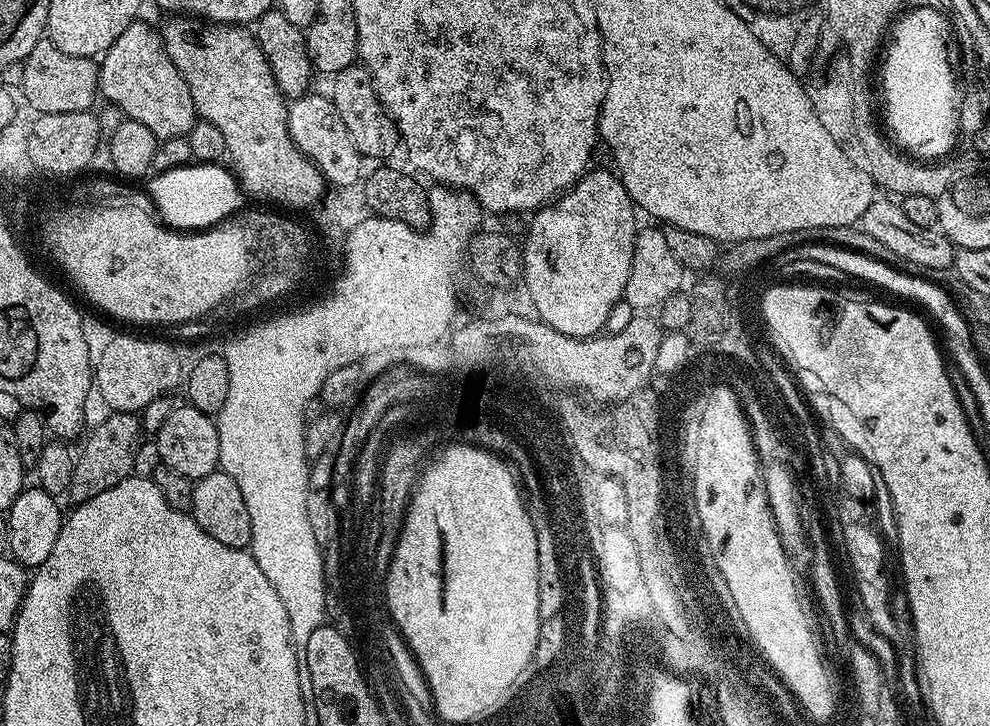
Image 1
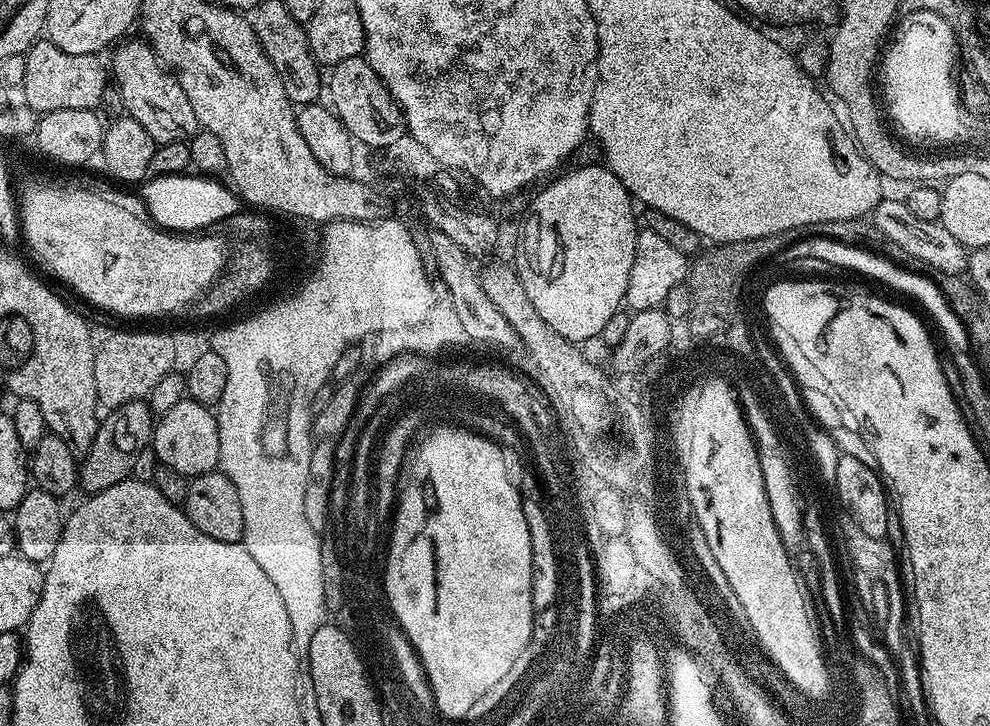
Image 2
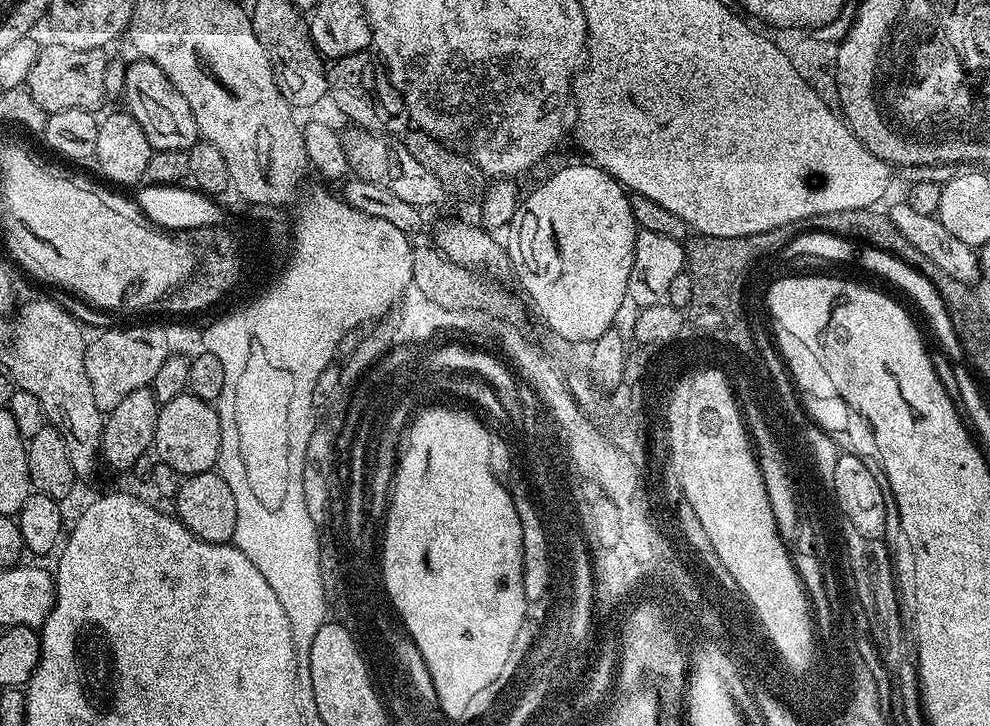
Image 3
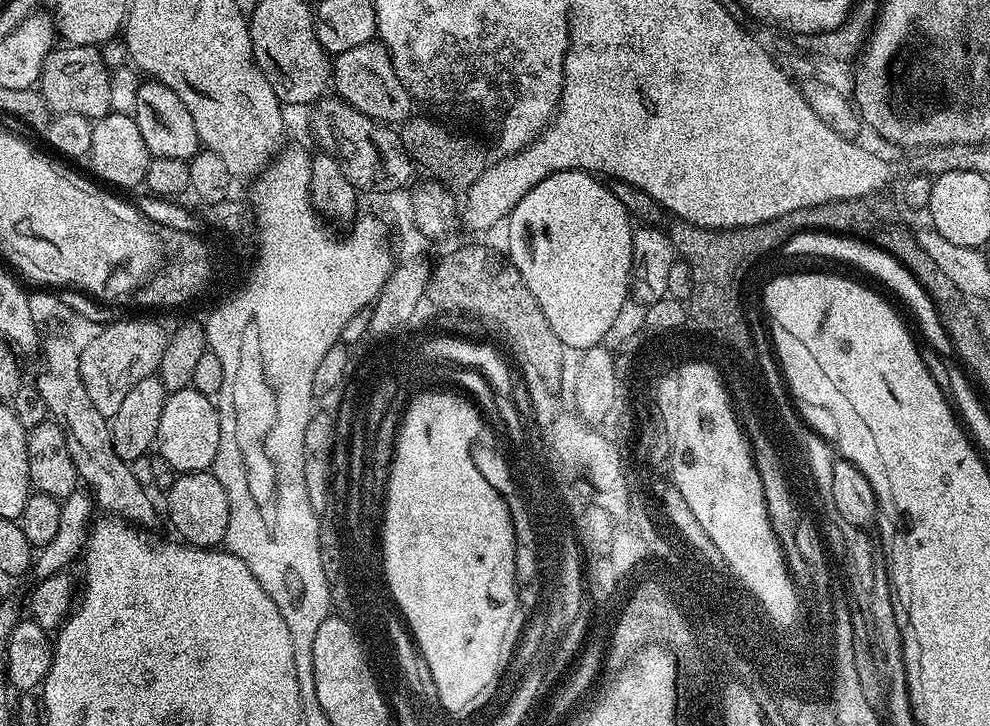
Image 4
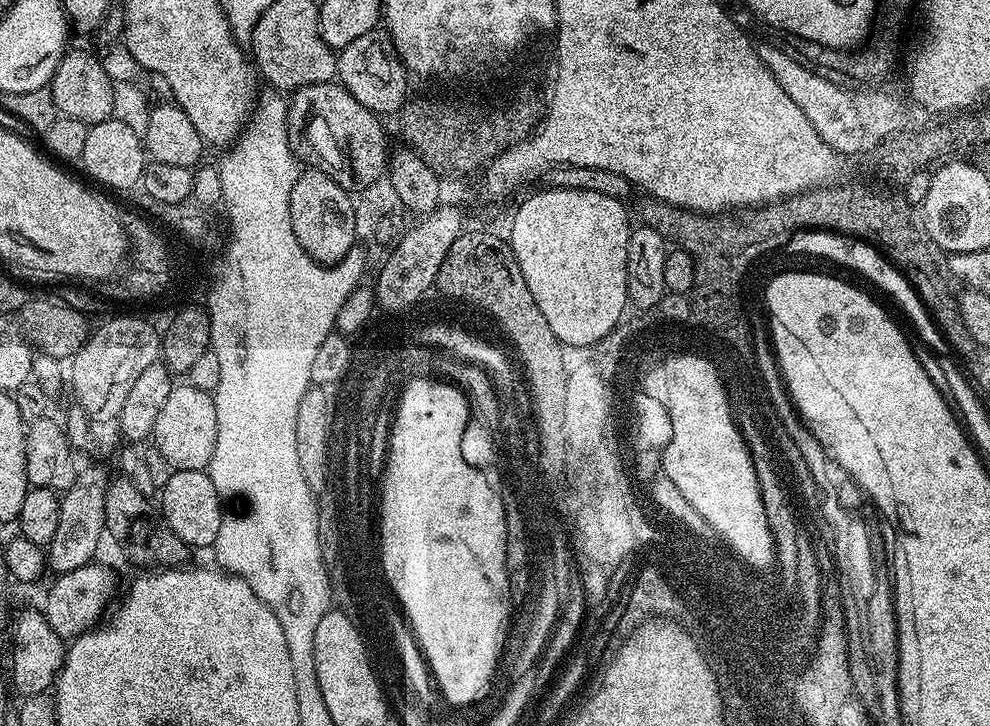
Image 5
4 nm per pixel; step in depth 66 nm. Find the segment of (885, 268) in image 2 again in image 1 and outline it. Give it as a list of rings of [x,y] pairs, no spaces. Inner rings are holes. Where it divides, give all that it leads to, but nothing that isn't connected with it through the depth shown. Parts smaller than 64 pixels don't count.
[[[805,242],[797,244],[795,248],[789,248],[786,256],[789,260],[809,260],[812,264],[821,264],[824,268],[837,268],[838,271],[848,272],[852,276],[857,276],[860,280],[866,280],[870,284],[877,284],[880,288],[885,288],[888,292],[897,292],[900,296],[909,296],[912,300],[917,300],[920,304],[925,304],[932,311],[932,316],[941,324],[940,328],[944,332],[950,330],[964,340],[964,328],[968,325],[962,318],[962,314],[952,303],[947,291],[943,287],[937,286],[931,279],[919,280],[916,276],[907,276],[904,272],[899,272],[896,268],[891,268],[888,264],[883,264],[880,260],[875,260],[872,256],[863,256],[852,248],[835,248],[832,244],[814,244]]]

